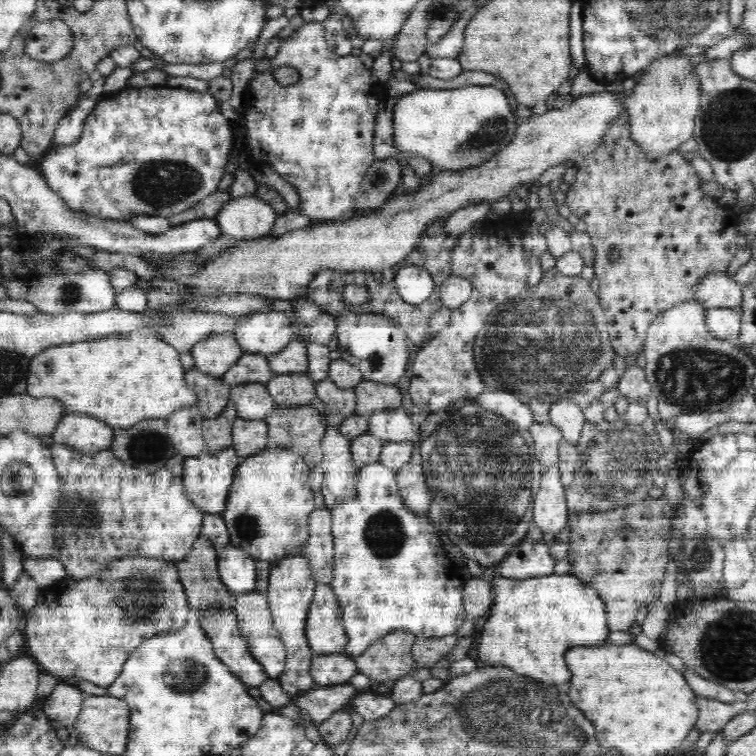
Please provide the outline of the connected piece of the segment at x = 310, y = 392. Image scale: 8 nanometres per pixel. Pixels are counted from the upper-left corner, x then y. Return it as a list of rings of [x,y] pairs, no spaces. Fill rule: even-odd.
[[[274,375],[265,384],[275,406],[302,407],[310,405],[315,396],[315,381],[305,375]]]

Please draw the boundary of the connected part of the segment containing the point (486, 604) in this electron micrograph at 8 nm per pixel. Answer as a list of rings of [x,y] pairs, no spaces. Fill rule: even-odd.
[[[482,577],[469,578],[463,588],[463,600],[469,620],[486,615],[493,605],[493,585]]]

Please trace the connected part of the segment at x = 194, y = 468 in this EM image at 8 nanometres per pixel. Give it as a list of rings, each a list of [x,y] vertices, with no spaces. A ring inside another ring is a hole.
[[[233,447],[226,448],[214,456],[204,453],[202,456],[185,458],[181,477],[190,502],[204,513],[220,514],[224,511],[225,504],[228,503],[229,488],[233,484],[234,475],[241,462],[242,458],[237,455]]]

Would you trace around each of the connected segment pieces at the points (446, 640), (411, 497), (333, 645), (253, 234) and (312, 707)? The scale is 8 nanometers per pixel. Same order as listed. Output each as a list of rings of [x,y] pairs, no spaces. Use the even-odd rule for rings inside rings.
[[[451,634],[436,638],[417,637],[412,647],[412,656],[417,668],[432,668],[434,664],[444,660],[454,650],[460,638]]]
[[[415,448],[409,463],[396,470],[397,492],[401,495],[406,508],[427,517],[432,497],[425,481],[420,454],[419,448]]]
[[[317,583],[305,628],[314,654],[342,653],[348,642],[341,605],[330,585]]]
[[[258,196],[232,198],[215,216],[224,237],[254,239],[273,230],[279,215]]]
[[[341,683],[330,687],[318,687],[312,691],[299,694],[295,705],[301,710],[304,718],[311,720],[314,726],[319,727],[324,720],[328,720],[336,711],[344,710],[356,690],[351,684]]]

